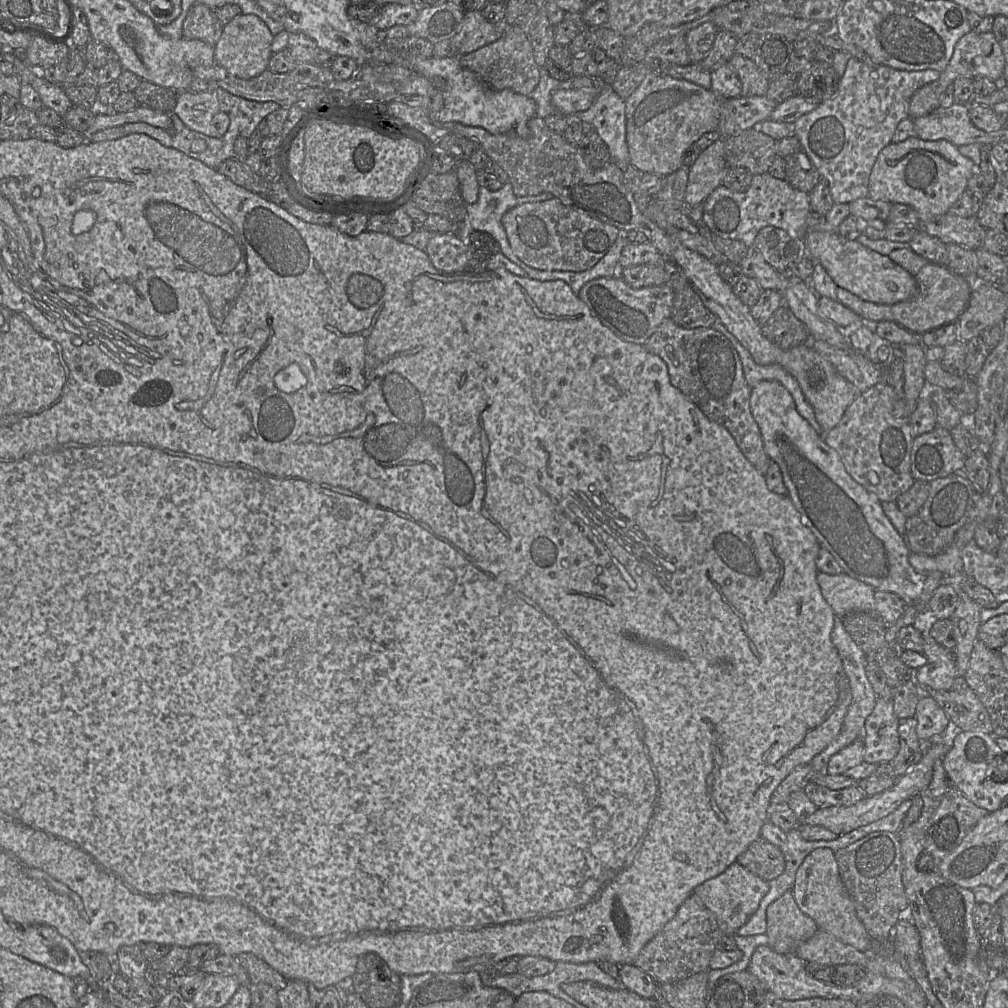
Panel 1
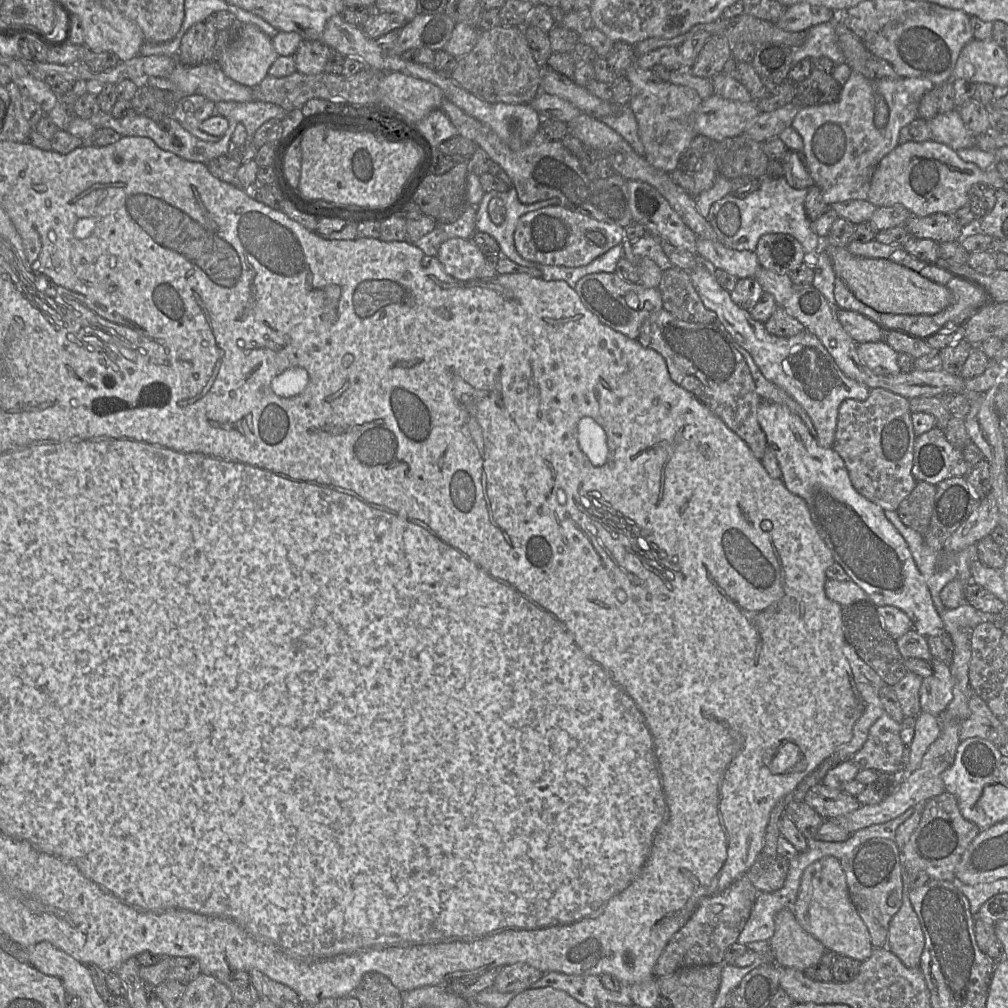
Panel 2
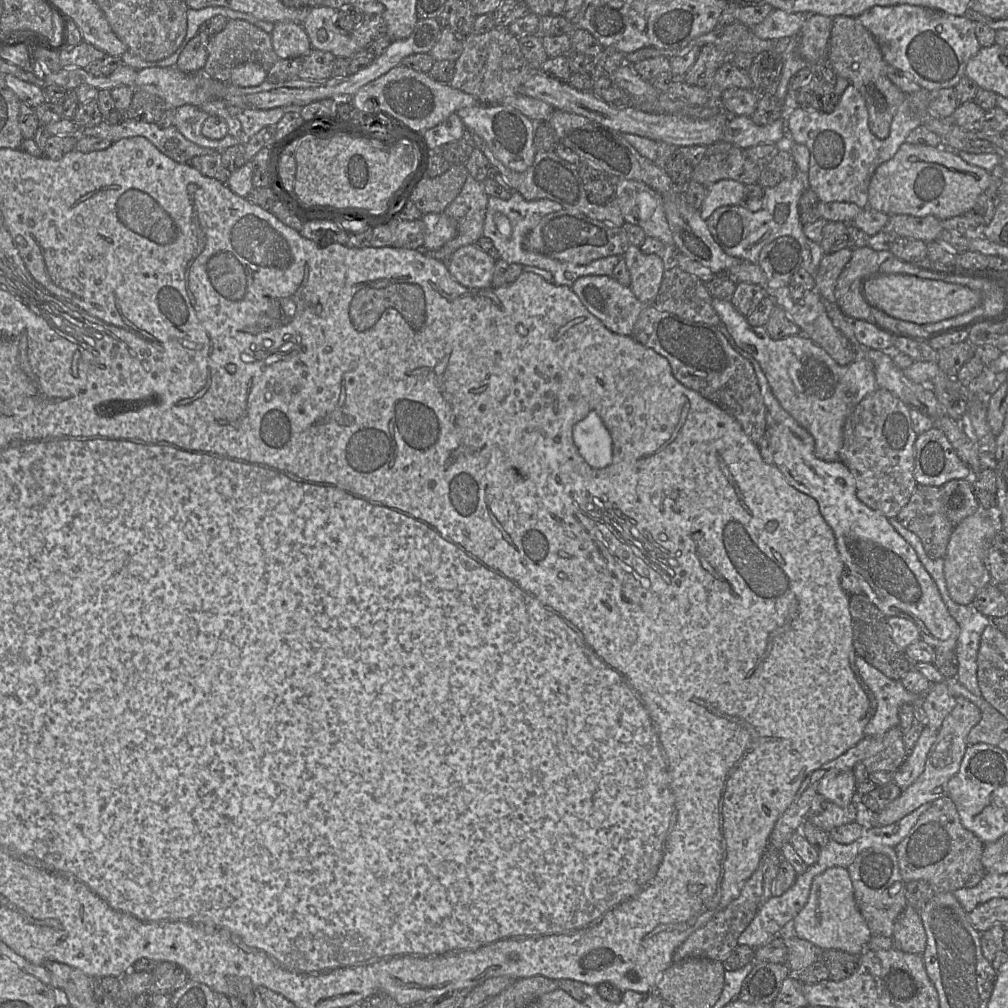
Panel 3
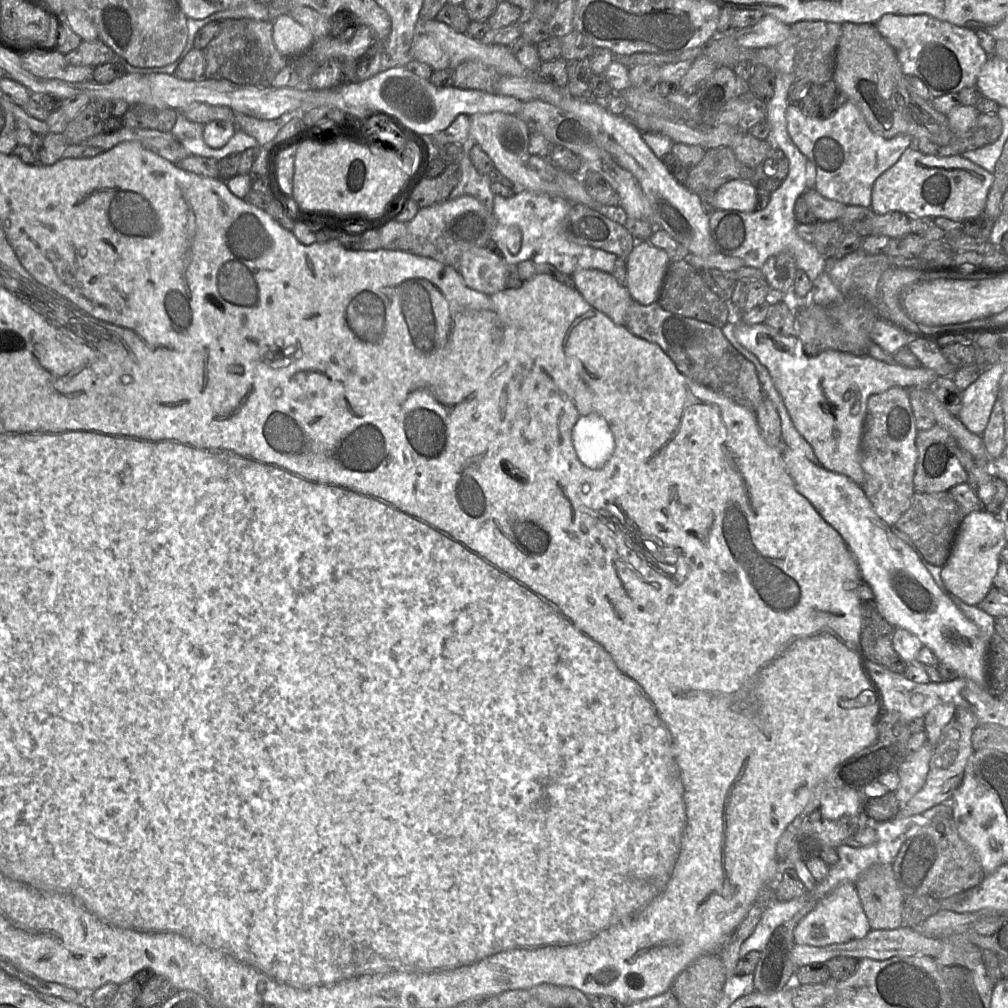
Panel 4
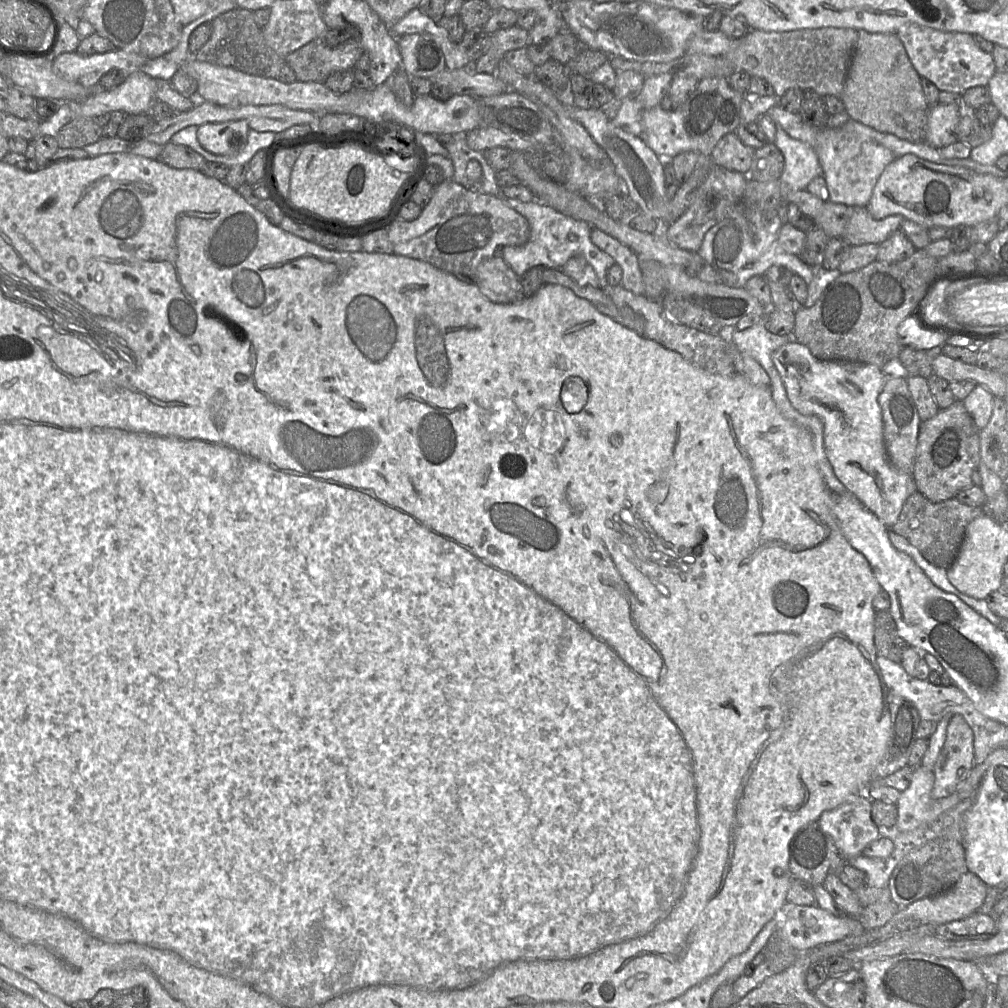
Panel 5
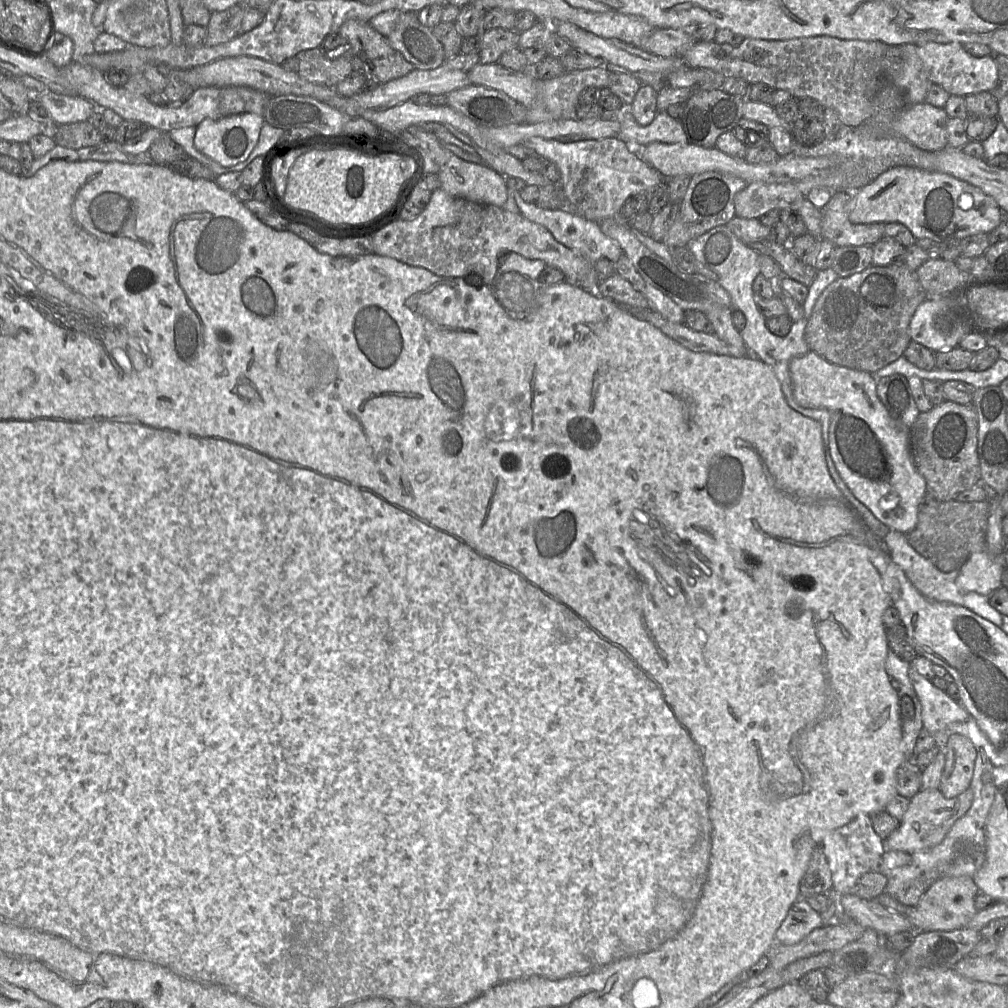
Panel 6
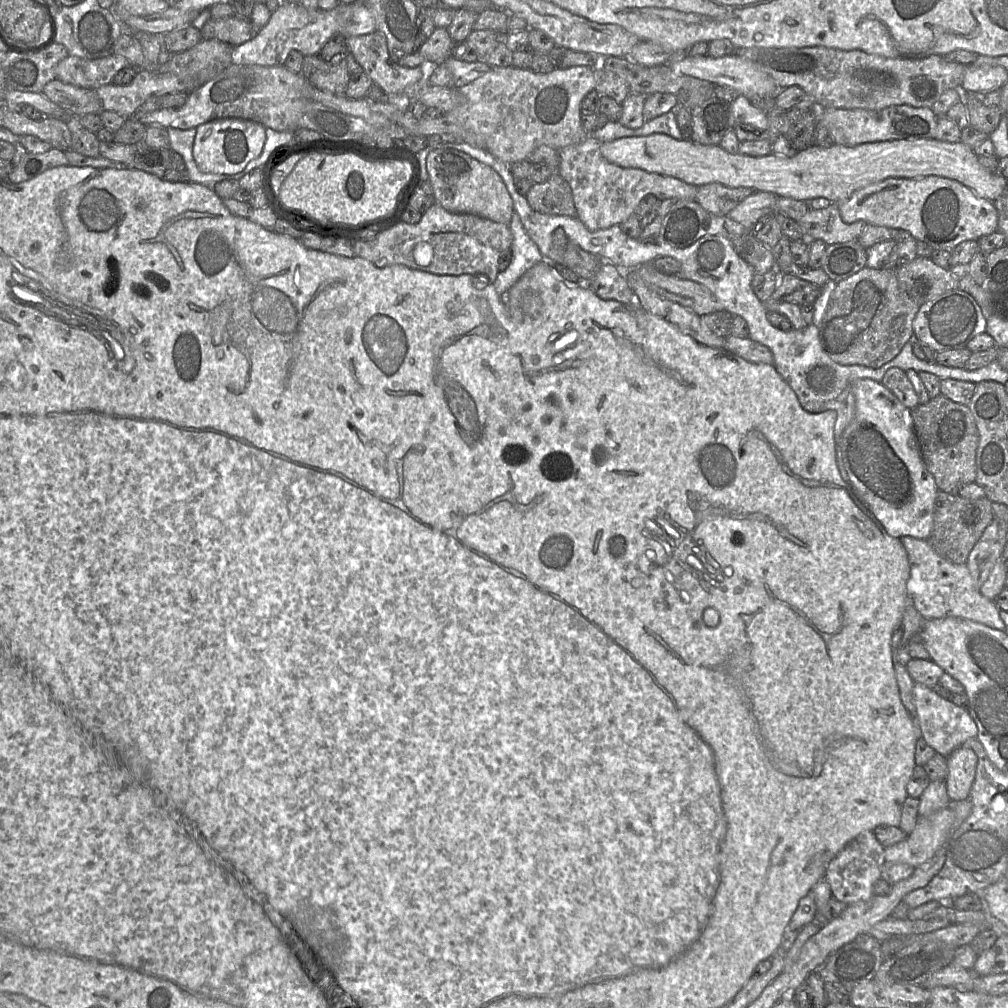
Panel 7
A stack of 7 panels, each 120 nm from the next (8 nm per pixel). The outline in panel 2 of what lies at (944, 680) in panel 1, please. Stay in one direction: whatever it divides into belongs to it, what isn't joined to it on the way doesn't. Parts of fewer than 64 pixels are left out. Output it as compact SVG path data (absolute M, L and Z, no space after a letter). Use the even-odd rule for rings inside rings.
M931 659L932 675L922 679L919 691L921 710L939 717L953 698L950 665Z

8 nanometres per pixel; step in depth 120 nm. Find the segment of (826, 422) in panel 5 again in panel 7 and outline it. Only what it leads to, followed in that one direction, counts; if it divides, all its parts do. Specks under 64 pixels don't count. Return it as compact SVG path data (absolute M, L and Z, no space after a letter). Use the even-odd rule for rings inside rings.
M869 378L855 380L852 391L855 397L855 416L838 443L850 485L889 536L927 540L933 528L934 507L939 489L922 459L911 410L881 382Z

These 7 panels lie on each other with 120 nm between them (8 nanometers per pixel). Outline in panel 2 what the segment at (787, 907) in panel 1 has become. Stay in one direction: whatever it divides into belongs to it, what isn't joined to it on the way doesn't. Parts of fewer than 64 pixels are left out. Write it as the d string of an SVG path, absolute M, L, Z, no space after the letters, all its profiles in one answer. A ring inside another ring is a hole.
M793 910L779 911L774 920L775 933L769 942L775 965L804 972L820 963L826 948L801 927Z

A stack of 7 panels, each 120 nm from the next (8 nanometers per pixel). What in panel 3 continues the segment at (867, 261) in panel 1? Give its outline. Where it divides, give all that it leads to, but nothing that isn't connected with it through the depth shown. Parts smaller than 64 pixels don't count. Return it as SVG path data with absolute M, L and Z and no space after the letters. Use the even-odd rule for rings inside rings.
M876 274L864 281L863 296L875 306L896 319L916 324L935 323L964 314L979 305L982 295L966 286L912 275Z

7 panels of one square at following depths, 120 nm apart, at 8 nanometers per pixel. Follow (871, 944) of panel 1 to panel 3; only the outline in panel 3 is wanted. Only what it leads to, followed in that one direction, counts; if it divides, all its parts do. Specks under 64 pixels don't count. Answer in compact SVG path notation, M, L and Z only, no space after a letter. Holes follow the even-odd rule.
M831 867L813 879L807 904L795 917L793 930L796 936L820 949L840 950L858 956L866 951L872 934L857 907L846 868Z

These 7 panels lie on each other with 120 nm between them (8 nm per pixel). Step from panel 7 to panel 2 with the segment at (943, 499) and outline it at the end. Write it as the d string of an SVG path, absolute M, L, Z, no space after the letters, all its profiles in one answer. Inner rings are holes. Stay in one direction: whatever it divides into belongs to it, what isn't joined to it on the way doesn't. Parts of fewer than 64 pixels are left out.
M917 482L896 510L901 521L921 535L925 534L929 527L935 493L935 485Z

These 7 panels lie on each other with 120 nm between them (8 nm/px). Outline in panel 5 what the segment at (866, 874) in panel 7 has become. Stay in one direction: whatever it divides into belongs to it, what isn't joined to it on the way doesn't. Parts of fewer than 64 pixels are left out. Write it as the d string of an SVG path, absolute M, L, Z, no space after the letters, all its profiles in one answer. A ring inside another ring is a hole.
M855 795L837 808L823 812L818 819L847 862L862 855L867 845L881 837L871 818L871 805L867 795Z

